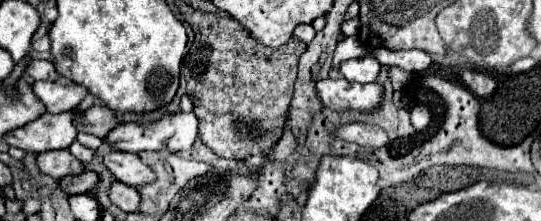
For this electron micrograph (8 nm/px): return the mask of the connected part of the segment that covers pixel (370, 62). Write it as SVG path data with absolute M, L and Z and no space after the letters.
M364 56L364 58L352 58L352 60L346 60L338 66L338 72L350 80L350 82L360 82L360 84L366 84L366 82L374 82L378 72L380 72L380 62L372 56Z

